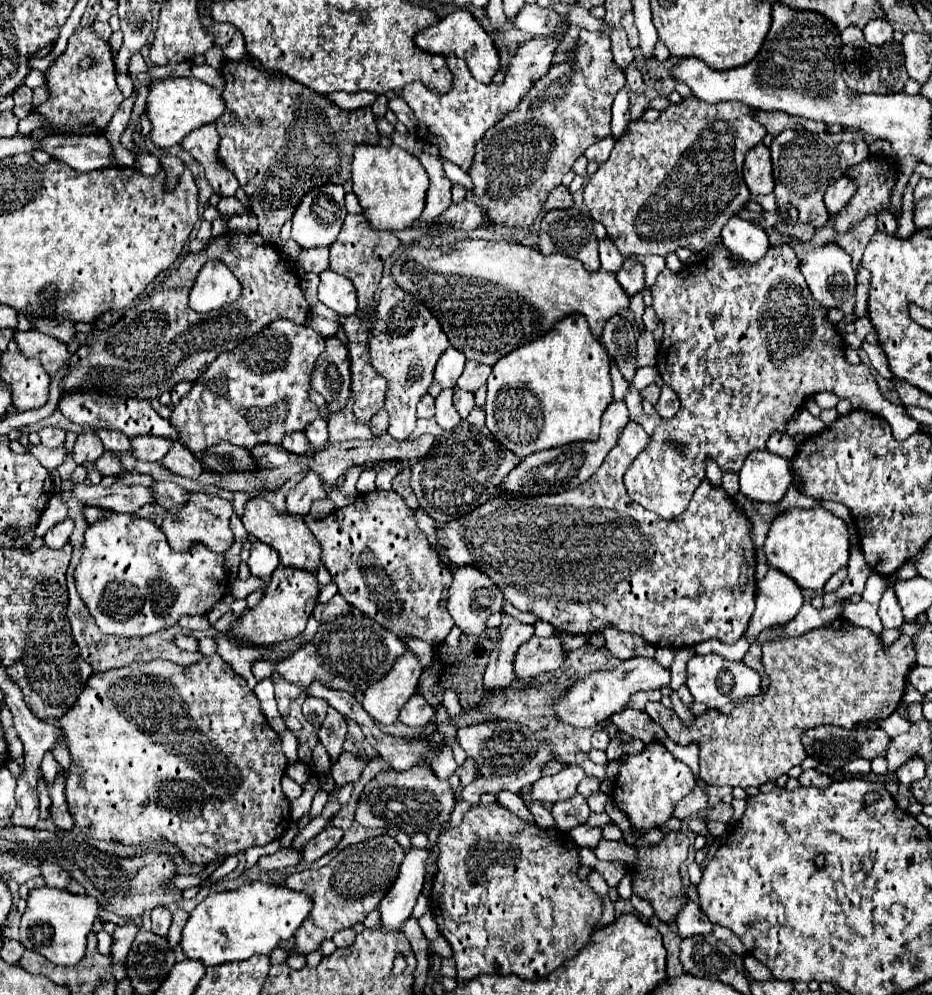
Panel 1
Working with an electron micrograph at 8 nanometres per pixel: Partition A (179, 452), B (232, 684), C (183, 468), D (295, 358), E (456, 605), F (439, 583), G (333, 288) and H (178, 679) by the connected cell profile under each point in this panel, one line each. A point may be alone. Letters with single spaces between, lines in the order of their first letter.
A C
B H
D
E
F
G

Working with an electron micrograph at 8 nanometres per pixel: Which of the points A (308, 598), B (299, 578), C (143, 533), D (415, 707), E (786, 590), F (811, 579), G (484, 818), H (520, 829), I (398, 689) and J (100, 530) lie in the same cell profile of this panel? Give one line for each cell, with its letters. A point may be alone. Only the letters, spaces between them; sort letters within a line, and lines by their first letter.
A B
C J
D
E
F
G H
I

